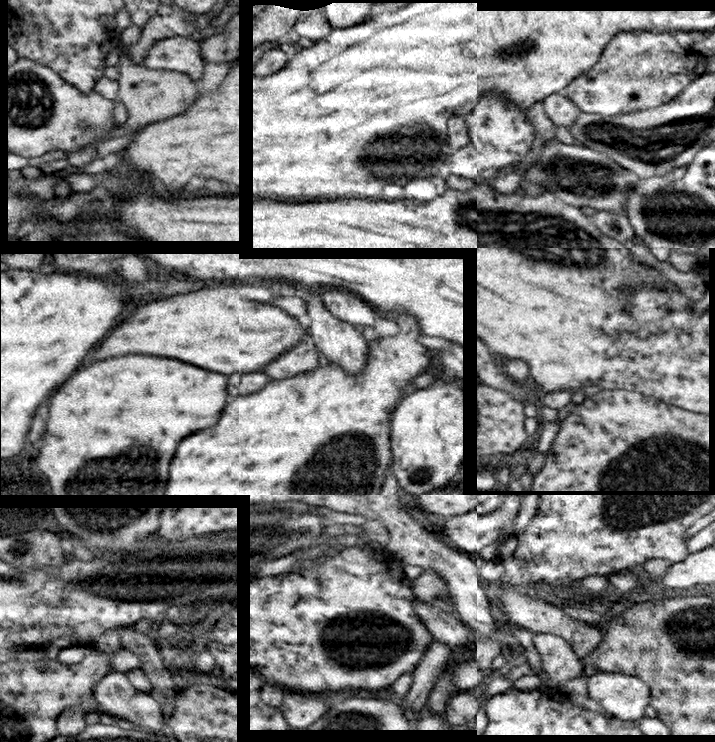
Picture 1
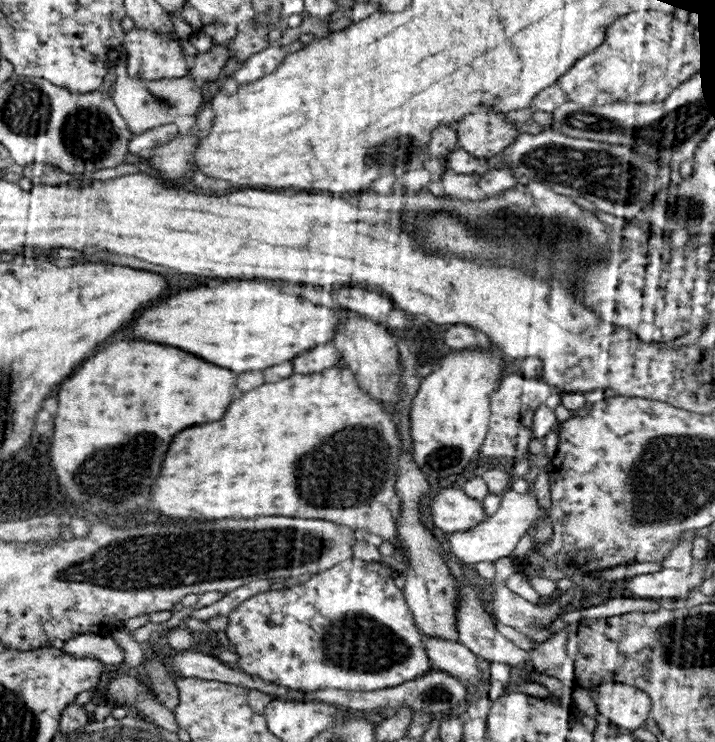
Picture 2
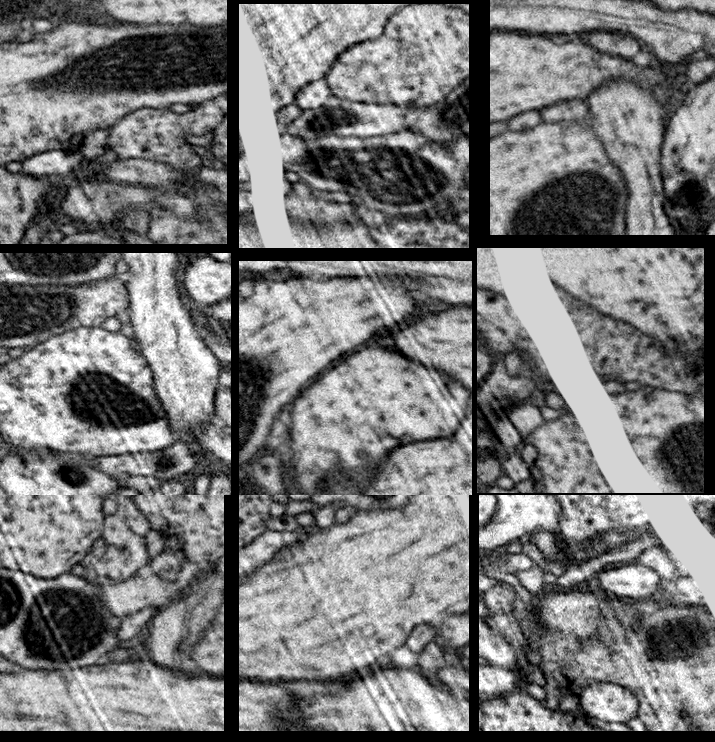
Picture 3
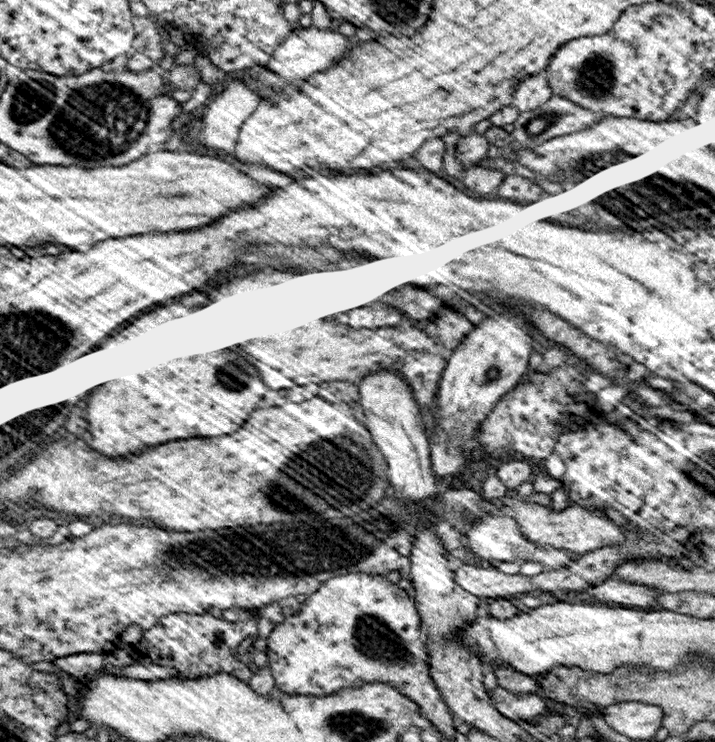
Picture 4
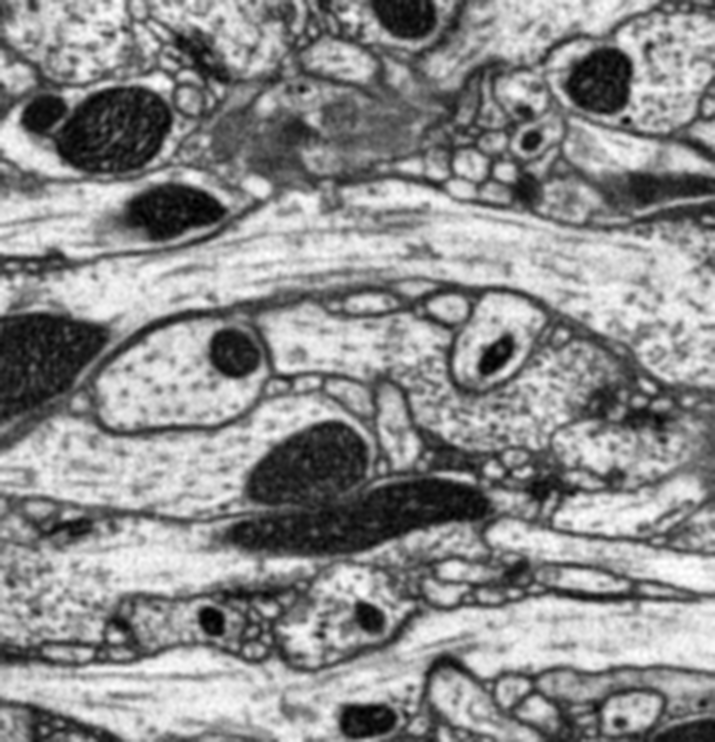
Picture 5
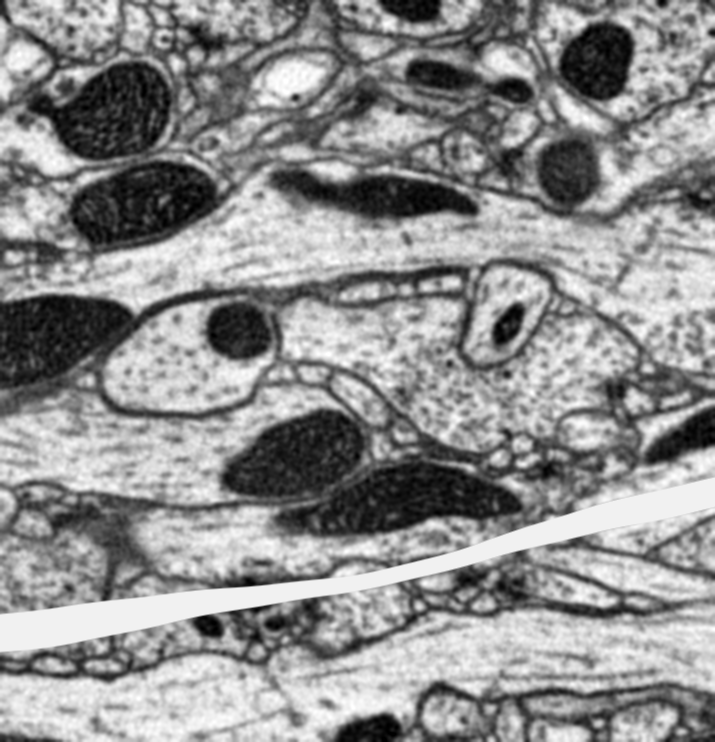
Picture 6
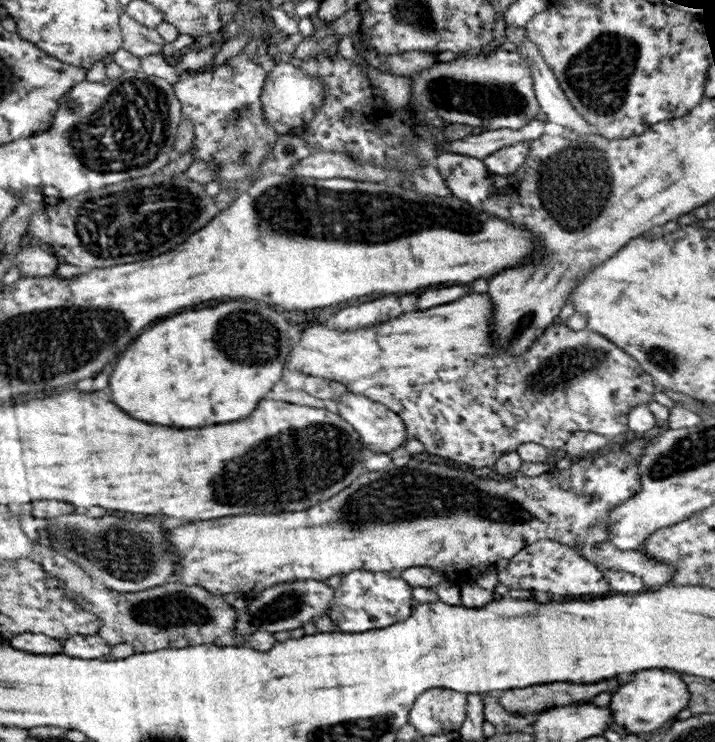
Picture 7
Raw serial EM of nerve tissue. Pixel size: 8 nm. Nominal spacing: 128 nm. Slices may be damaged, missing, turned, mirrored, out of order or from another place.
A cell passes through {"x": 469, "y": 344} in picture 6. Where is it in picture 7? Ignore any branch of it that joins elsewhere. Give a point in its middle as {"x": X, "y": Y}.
{"x": 586, "y": 198}

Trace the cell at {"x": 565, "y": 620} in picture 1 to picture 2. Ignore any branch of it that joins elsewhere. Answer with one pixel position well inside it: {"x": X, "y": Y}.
{"x": 535, "y": 621}

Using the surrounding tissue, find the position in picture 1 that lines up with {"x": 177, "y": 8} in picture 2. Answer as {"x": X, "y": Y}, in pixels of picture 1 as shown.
{"x": 185, "y": 1}

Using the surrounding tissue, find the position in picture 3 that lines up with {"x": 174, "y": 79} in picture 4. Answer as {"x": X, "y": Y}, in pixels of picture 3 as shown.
{"x": 147, "y": 581}

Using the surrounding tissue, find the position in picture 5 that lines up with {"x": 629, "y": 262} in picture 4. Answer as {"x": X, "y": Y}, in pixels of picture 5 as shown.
{"x": 625, "y": 252}

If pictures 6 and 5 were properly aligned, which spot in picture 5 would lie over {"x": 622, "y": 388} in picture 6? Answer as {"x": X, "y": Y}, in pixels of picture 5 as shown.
{"x": 626, "y": 406}

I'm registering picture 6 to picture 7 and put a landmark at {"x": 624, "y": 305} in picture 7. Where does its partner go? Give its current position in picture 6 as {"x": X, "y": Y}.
{"x": 619, "y": 280}

